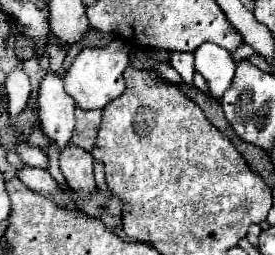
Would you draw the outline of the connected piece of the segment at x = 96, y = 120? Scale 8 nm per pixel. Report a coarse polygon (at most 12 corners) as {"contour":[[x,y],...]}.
{"contour":[[75,108],[71,143],[89,151],[95,145],[102,110]]}

